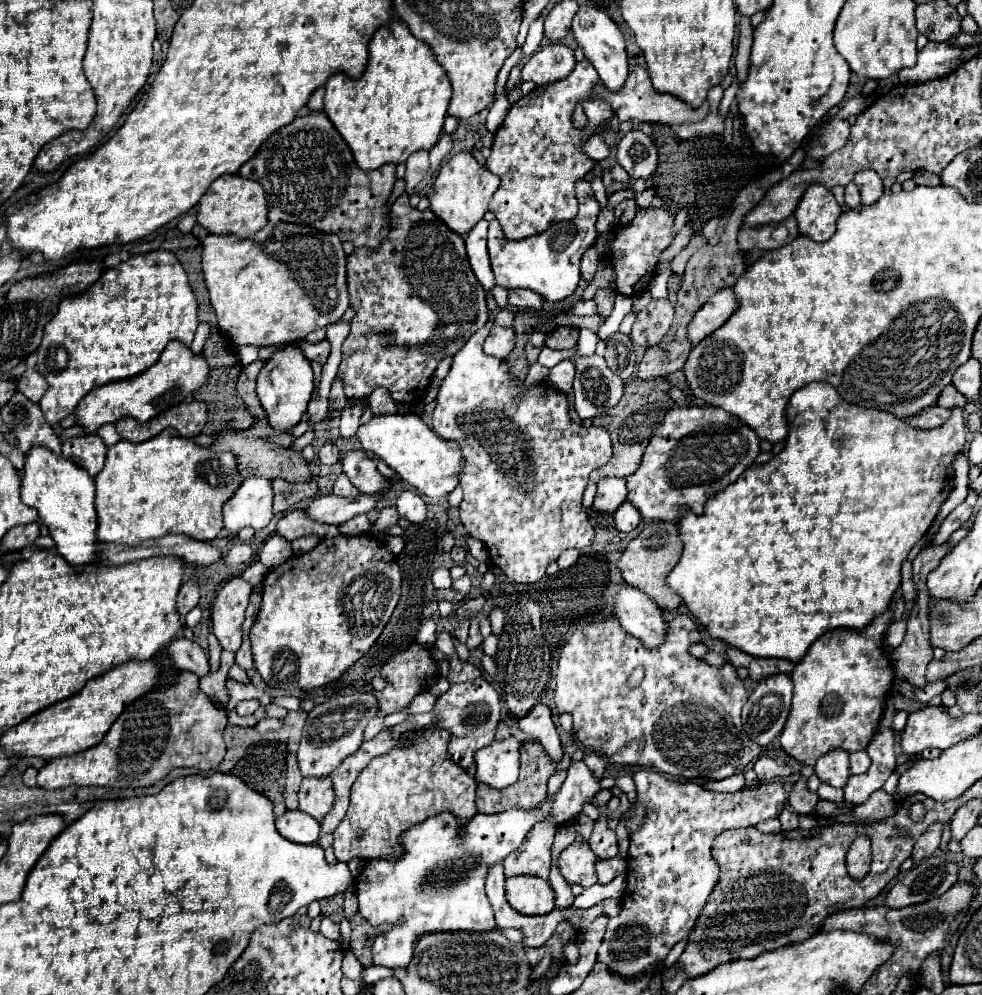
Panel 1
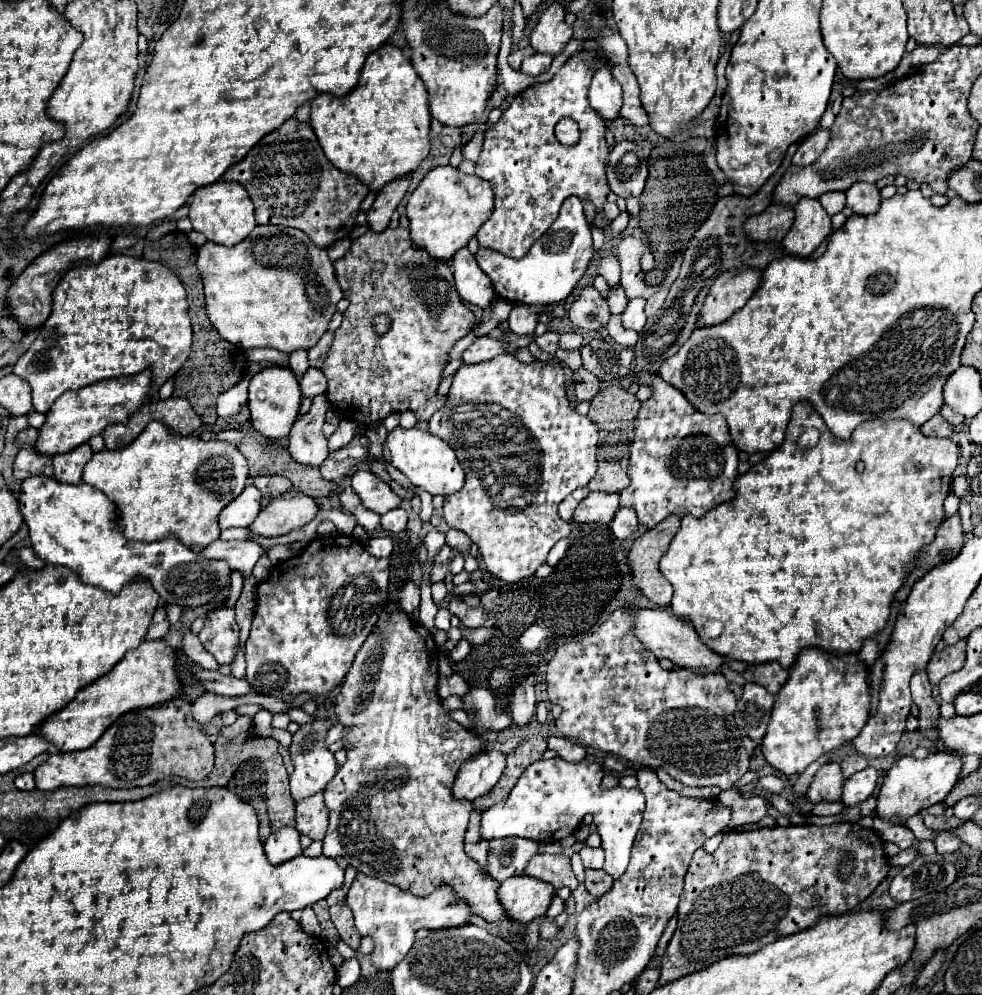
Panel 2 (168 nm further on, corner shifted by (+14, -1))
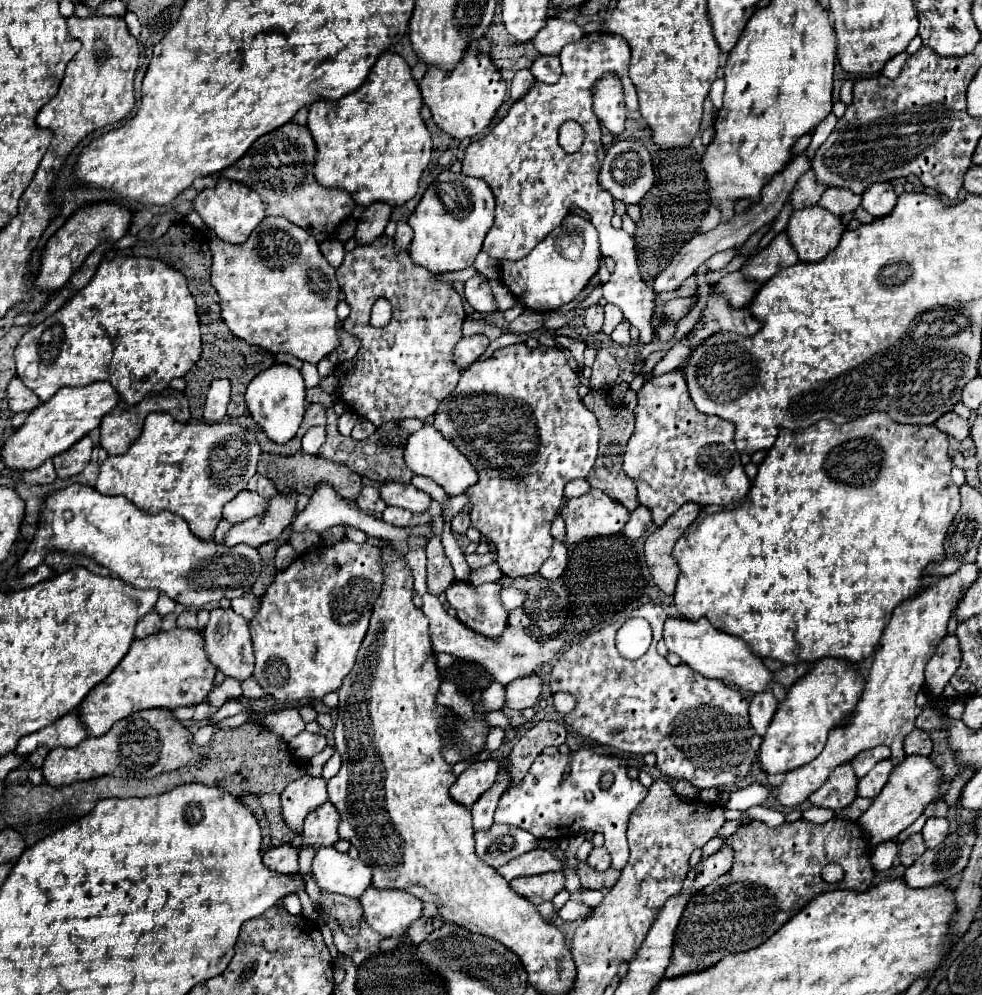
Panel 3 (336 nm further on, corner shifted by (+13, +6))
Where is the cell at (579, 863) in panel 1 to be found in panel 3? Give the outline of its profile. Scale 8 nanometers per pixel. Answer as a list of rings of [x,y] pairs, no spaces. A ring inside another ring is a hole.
[[[535,848],[515,860],[509,860],[507,864],[499,866],[497,872],[505,880],[521,878],[521,876],[535,876],[535,874],[545,874],[545,872],[557,872],[563,870],[563,862],[559,862],[549,850]]]

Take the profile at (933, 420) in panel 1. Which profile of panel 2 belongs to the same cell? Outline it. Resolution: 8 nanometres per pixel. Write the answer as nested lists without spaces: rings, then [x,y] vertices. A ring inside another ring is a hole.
[[[934,415],[920,427],[920,431],[928,437],[950,437],[954,433],[954,427],[942,415]]]

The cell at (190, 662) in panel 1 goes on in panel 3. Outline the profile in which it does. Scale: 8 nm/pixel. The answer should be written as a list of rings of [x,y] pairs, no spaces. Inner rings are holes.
[[[249,678],[247,682],[243,682],[243,696],[245,698],[263,698],[265,696],[265,690],[257,684],[255,678]]]

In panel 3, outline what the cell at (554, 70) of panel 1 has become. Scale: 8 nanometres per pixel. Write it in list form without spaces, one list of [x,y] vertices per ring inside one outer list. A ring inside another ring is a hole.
[[[539,56],[533,66],[531,66],[531,74],[545,84],[555,84],[561,76],[561,64],[557,56]]]

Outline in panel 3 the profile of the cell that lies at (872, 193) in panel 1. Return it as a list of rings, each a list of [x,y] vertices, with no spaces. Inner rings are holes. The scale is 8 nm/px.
[[[879,182],[879,184],[873,184],[871,188],[867,188],[861,194],[861,198],[863,198],[863,202],[861,202],[863,210],[867,210],[873,218],[881,218],[881,216],[889,216],[893,212],[897,194],[889,182]]]

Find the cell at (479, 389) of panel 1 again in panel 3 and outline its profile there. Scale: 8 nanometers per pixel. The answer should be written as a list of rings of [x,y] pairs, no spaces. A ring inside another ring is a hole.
[[[513,344],[507,348],[499,348],[491,358],[481,360],[479,364],[469,366],[467,370],[461,372],[461,380],[457,384],[457,388],[439,404],[437,412],[435,412],[435,422],[433,426],[447,438],[451,440],[467,458],[471,464],[477,466],[479,470],[479,482],[467,490],[467,494],[471,496],[471,526],[475,526],[497,550],[499,554],[499,568],[511,576],[511,578],[519,578],[519,576],[529,576],[529,574],[537,574],[541,564],[549,558],[551,552],[551,544],[553,544],[553,536],[551,536],[551,522],[555,518],[555,514],[559,512],[559,508],[563,506],[563,488],[569,480],[573,478],[585,478],[597,458],[597,444],[599,444],[599,424],[597,418],[583,406],[581,398],[577,396],[579,390],[579,376],[575,370],[569,368],[567,358],[563,354],[561,348],[549,348],[549,346],[539,346],[539,348],[529,348],[527,344]]]

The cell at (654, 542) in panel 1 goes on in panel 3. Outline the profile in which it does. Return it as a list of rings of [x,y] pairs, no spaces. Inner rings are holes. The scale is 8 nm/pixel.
[[[683,504],[657,532],[653,532],[645,542],[645,558],[649,564],[649,570],[653,574],[655,584],[665,592],[673,594],[677,578],[679,578],[679,566],[675,564],[671,552],[679,536],[695,522],[699,516],[701,506],[699,504]]]

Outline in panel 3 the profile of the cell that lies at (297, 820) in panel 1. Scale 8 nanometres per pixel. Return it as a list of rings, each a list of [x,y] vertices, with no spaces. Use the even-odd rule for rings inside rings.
[[[289,844],[271,848],[263,854],[263,864],[279,874],[287,874],[287,876],[295,876],[299,874],[299,864],[297,864],[297,850],[291,848]]]

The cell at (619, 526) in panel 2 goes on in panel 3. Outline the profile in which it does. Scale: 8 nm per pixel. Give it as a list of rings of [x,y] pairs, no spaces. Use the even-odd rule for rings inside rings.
[[[639,506],[637,510],[631,512],[631,518],[629,518],[623,534],[627,534],[629,538],[641,538],[647,532],[651,522],[653,522],[651,520],[651,512],[645,506]]]

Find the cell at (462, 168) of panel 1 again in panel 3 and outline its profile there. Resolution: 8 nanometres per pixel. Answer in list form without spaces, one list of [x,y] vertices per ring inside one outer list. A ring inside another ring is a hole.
[[[445,170],[425,190],[419,206],[407,222],[413,228],[409,254],[415,264],[433,274],[457,272],[469,268],[481,252],[483,238],[495,222],[495,198],[485,180]]]

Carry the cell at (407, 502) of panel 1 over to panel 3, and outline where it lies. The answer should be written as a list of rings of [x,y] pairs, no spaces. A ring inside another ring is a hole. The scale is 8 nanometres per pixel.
[[[387,506],[383,512],[383,520],[393,526],[409,526],[411,518],[413,518],[411,512],[407,512],[403,508],[395,508],[395,506]]]

